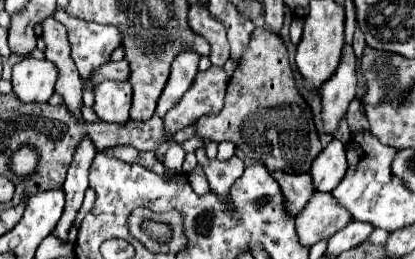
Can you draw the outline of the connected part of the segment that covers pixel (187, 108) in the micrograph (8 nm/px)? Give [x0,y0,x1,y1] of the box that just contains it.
[165,66,227,134]

